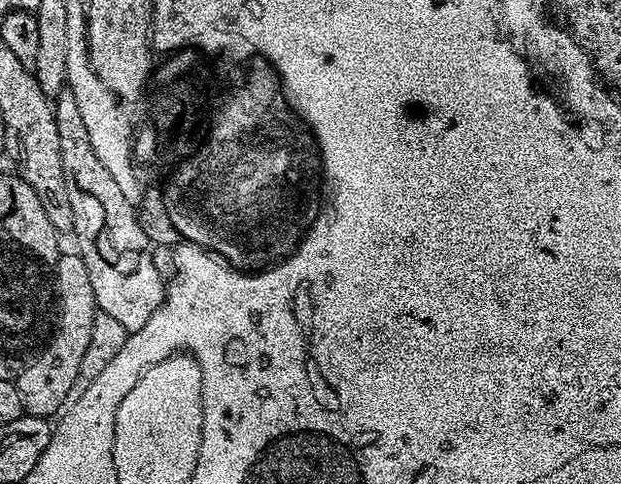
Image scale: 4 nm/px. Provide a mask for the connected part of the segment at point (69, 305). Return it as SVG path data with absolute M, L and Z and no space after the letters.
M77 253L59 254L52 272L52 287L56 292L56 326L48 342L31 358L16 380L23 412L43 417L57 416L75 394L80 383L80 361L88 349L92 321L99 310L88 269Z

